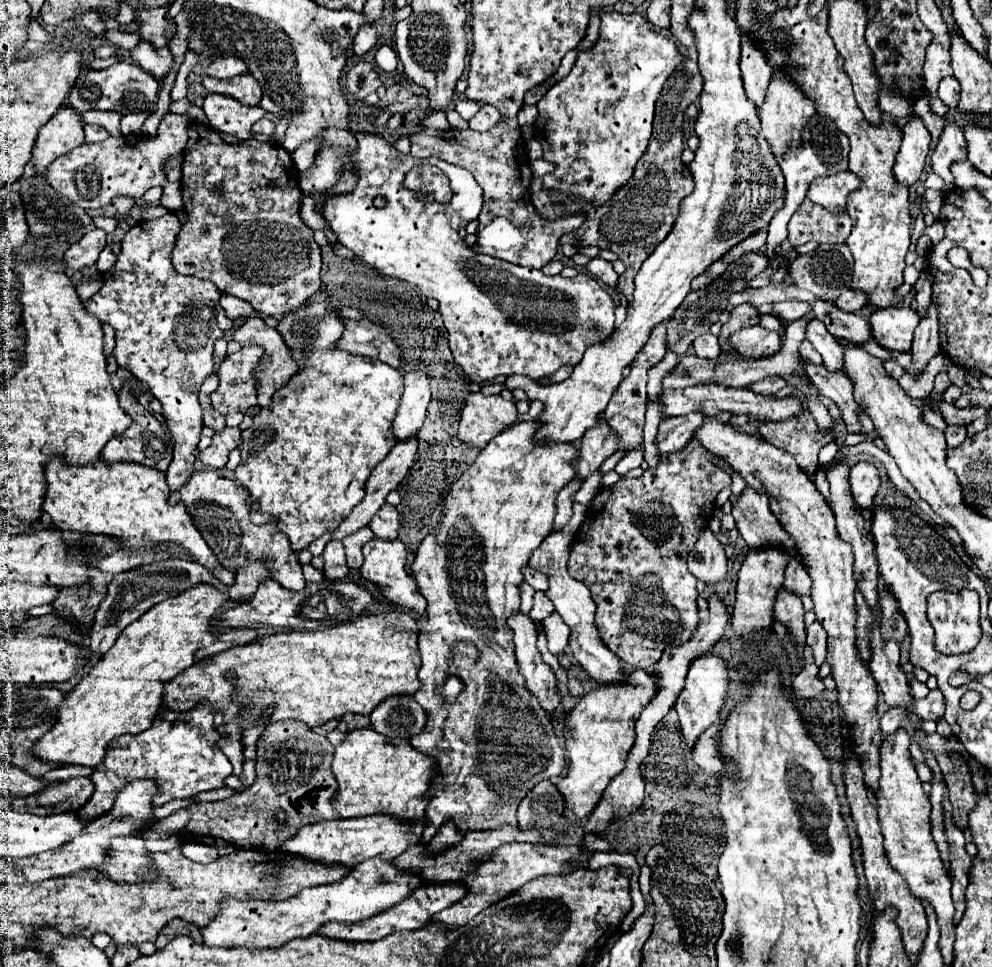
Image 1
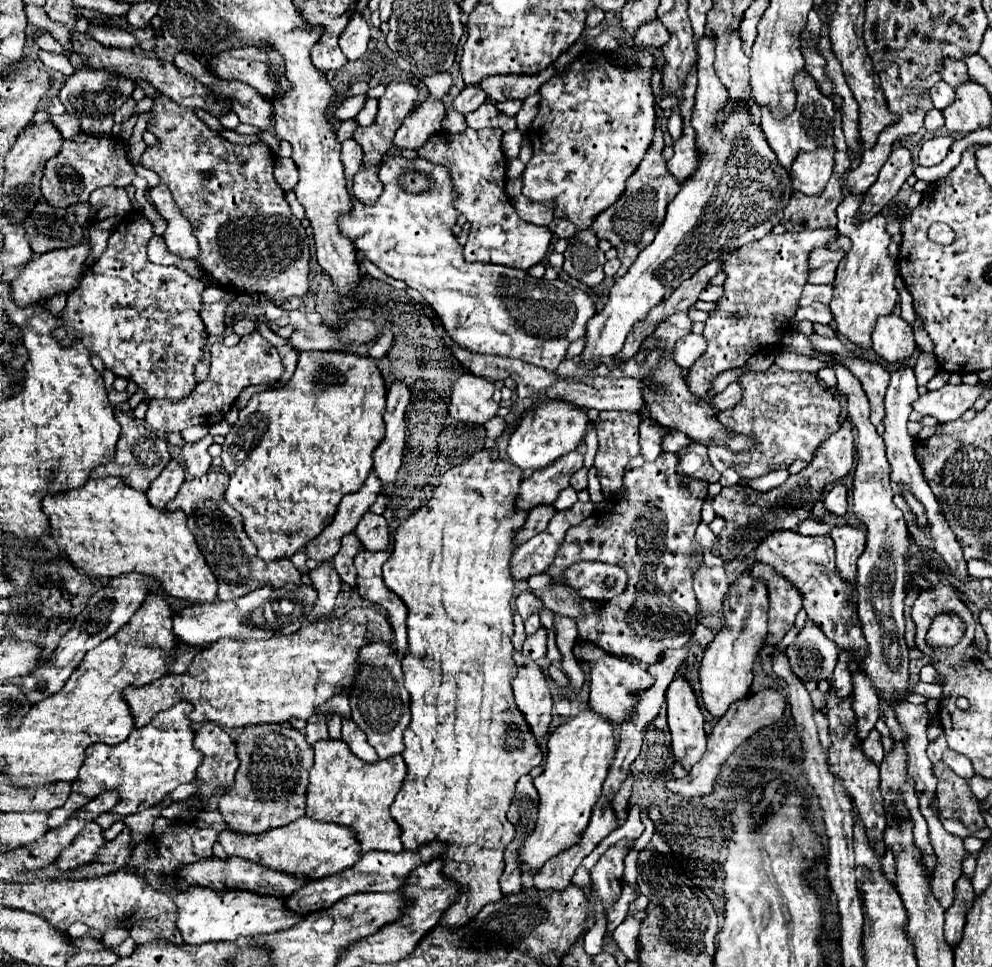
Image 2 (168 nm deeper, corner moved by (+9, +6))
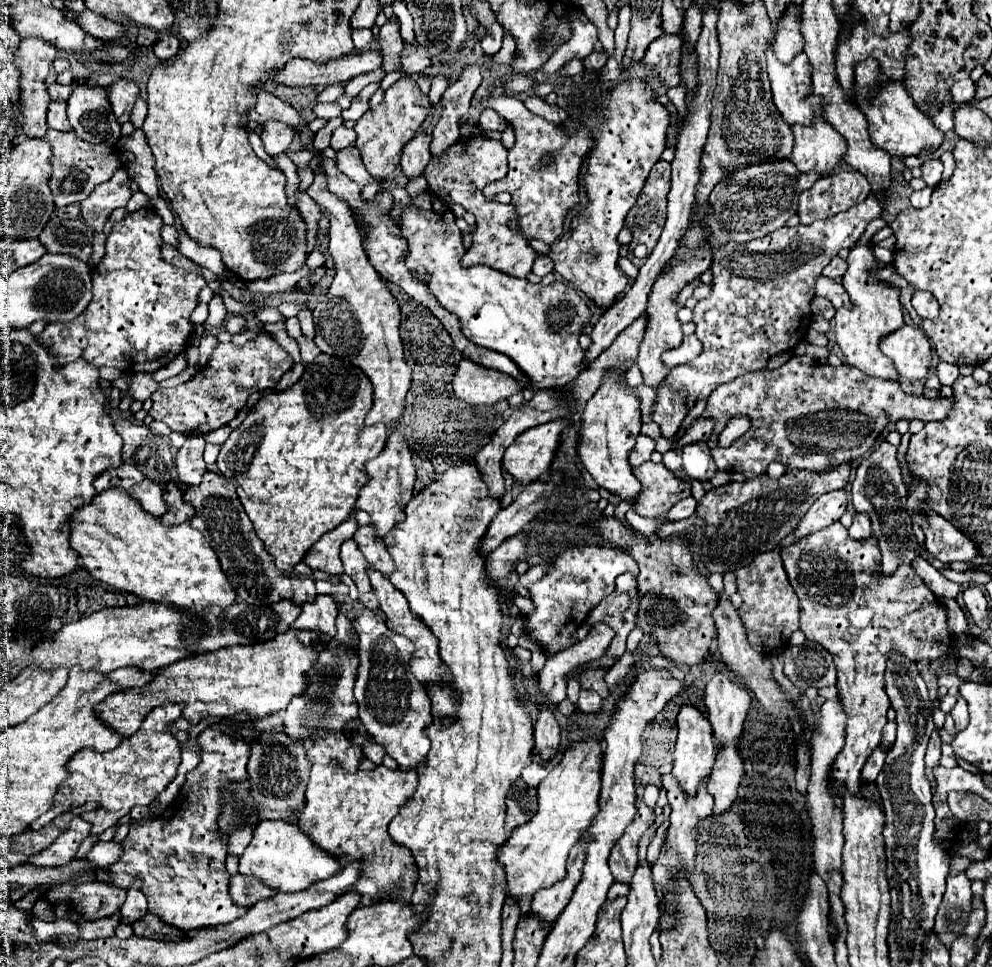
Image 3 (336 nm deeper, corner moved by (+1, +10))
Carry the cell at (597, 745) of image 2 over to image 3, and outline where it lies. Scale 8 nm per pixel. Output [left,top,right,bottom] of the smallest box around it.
[498,736,602,898]

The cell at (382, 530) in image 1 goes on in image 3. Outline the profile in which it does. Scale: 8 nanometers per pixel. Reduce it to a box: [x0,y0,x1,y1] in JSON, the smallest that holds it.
[354,524,394,576]

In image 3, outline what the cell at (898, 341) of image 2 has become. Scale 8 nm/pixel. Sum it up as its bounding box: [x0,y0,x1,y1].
[880,324,930,380]

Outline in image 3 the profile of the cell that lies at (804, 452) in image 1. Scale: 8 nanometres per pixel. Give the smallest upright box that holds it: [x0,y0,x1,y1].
[704,356,954,478]

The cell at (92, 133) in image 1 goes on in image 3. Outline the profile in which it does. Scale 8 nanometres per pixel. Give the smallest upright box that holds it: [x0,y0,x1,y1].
[48,100,70,132]

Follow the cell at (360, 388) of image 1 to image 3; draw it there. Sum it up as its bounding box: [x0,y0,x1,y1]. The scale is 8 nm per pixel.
[218,354,386,572]

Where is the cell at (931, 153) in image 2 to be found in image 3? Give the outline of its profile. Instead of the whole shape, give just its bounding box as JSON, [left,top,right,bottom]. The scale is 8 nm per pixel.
[922,158,942,188]

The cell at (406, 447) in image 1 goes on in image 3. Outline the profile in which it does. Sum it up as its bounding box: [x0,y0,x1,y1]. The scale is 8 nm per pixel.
[304,512,358,576]

